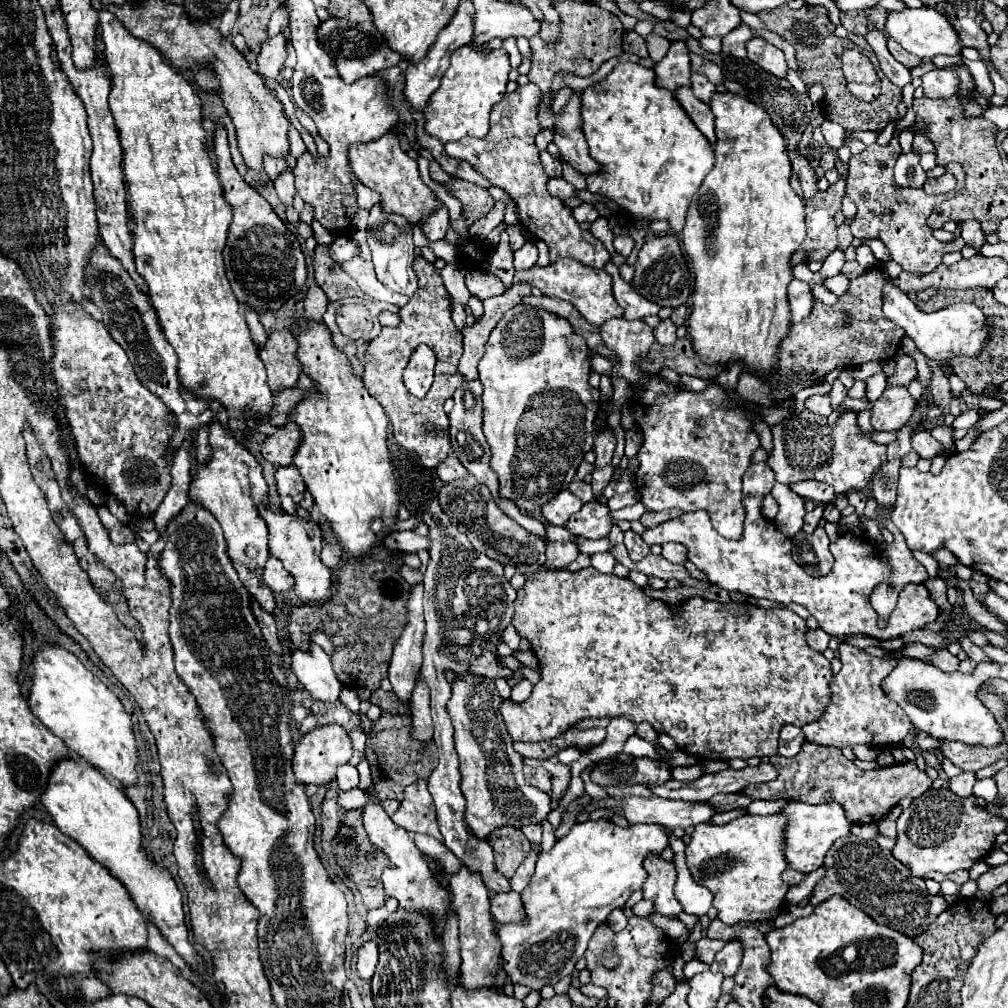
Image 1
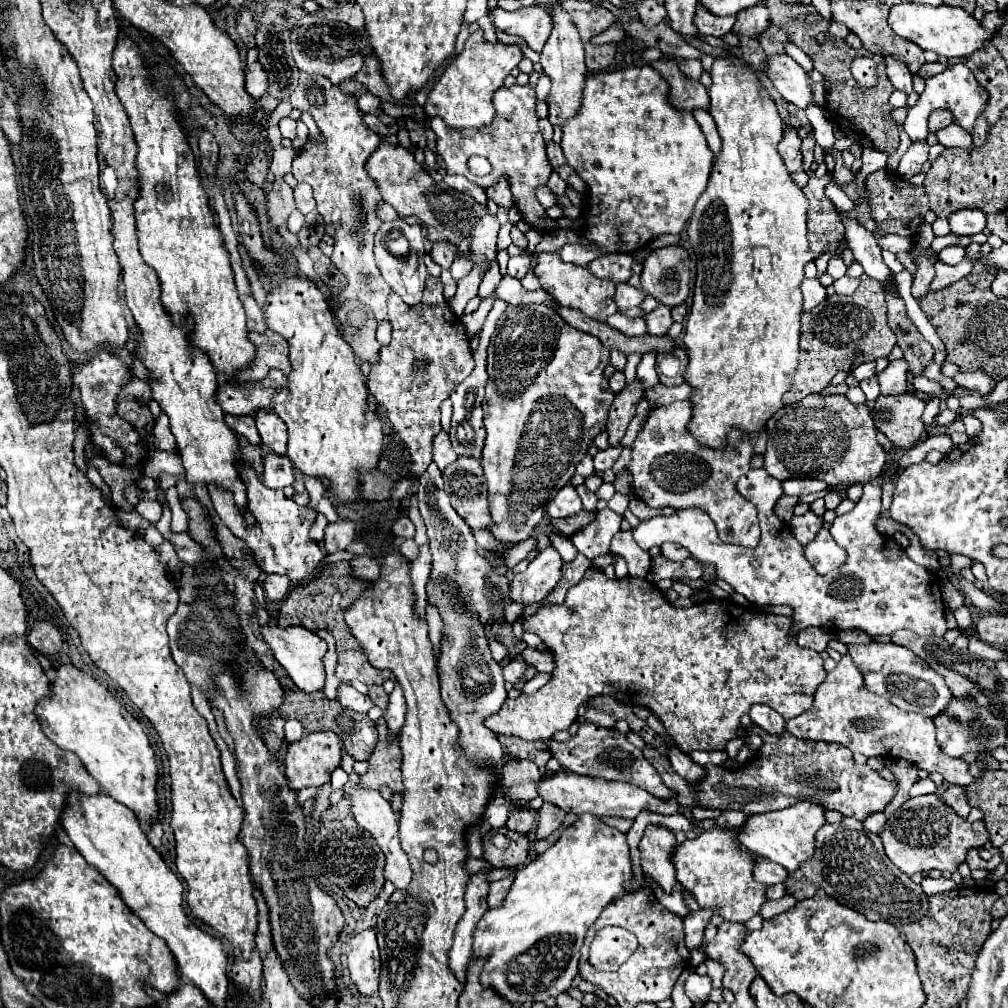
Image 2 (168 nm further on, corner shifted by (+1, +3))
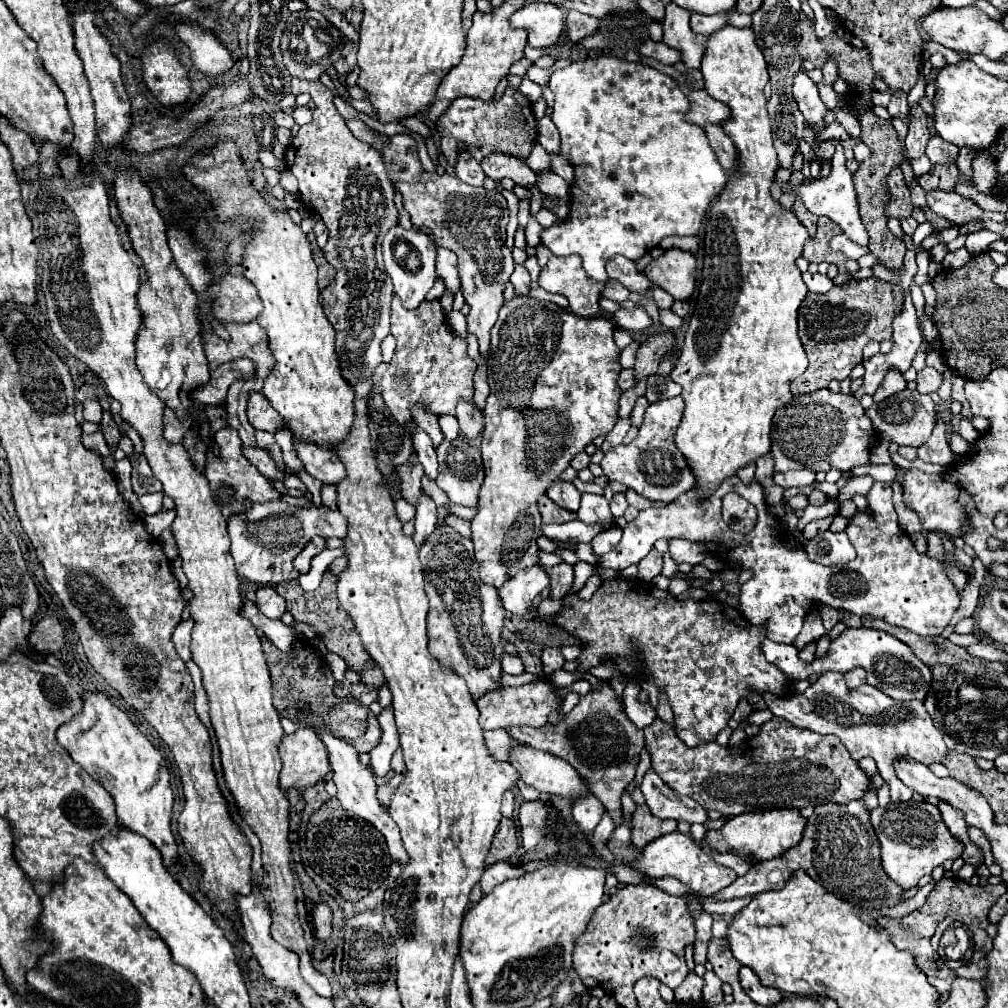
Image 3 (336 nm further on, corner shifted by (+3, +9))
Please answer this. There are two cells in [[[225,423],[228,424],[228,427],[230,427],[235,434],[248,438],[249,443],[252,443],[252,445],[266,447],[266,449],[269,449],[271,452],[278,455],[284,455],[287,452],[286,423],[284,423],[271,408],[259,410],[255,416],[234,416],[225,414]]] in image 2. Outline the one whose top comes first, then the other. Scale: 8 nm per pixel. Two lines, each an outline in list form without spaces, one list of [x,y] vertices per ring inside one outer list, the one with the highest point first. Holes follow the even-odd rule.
[[[271,408],[259,410],[255,414],[255,423],[260,434],[262,446],[278,455],[286,454],[286,423]]]
[[[225,414],[225,423],[235,434],[248,438],[249,443],[255,446],[262,446],[260,434],[255,423],[255,416]]]

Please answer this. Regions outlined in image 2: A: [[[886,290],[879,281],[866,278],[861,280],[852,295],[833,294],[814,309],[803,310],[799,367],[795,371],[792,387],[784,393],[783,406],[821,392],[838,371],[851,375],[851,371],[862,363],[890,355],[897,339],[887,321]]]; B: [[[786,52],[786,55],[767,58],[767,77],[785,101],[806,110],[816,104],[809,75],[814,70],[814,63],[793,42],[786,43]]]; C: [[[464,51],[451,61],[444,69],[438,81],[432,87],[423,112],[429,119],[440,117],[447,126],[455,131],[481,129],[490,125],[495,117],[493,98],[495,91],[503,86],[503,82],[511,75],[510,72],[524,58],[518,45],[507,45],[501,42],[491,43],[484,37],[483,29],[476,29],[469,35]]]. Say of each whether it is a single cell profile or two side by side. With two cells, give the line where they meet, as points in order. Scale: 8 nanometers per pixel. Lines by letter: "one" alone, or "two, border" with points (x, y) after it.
A: one
B: two, border (787, 54), (798, 63), (808, 73)
C: one

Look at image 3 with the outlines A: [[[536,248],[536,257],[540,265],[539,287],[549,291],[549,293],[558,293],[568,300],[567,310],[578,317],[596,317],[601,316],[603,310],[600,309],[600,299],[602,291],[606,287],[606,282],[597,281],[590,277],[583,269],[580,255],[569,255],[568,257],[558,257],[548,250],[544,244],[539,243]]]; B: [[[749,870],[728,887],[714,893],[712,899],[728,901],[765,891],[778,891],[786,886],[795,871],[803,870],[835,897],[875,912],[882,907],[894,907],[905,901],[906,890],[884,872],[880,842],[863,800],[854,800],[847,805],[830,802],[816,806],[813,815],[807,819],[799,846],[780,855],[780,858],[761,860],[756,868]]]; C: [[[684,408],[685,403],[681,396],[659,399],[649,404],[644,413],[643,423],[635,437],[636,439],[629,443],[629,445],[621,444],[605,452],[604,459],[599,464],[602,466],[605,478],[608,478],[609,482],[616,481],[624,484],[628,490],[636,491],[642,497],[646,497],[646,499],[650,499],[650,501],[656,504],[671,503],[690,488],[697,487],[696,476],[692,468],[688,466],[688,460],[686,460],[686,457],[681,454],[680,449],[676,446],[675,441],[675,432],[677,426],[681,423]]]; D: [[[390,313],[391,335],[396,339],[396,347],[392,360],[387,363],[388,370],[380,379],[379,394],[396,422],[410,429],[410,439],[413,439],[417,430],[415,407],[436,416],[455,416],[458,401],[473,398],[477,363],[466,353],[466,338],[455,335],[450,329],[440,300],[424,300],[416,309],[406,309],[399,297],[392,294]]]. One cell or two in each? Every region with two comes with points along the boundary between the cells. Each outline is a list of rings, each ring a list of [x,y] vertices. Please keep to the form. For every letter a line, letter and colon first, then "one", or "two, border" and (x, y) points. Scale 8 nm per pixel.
A: one
B: one
C: one
D: one

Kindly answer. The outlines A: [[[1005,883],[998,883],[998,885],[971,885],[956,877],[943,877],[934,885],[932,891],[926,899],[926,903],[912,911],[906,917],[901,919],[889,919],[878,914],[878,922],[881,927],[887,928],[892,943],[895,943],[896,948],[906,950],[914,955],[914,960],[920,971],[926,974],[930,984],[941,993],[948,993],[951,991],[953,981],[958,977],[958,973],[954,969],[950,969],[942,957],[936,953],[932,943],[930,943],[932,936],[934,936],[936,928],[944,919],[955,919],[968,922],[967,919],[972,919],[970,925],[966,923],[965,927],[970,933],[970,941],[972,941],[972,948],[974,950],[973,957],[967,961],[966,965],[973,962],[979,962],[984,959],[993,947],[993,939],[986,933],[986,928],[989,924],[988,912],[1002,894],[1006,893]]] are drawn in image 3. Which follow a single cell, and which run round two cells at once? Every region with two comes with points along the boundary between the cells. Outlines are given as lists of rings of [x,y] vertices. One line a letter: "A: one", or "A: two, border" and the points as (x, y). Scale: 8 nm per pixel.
A: one

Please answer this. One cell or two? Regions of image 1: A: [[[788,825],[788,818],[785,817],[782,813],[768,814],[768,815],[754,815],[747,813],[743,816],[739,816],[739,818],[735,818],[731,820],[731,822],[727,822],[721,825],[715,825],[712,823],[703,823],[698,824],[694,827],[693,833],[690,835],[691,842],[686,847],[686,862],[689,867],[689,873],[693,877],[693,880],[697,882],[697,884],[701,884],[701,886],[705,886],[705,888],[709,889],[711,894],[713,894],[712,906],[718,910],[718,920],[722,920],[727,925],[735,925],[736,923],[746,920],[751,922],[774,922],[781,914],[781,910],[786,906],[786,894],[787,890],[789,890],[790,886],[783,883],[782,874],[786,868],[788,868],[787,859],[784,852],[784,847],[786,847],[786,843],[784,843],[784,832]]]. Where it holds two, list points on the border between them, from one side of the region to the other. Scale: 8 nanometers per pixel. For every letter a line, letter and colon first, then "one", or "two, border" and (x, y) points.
A: one

